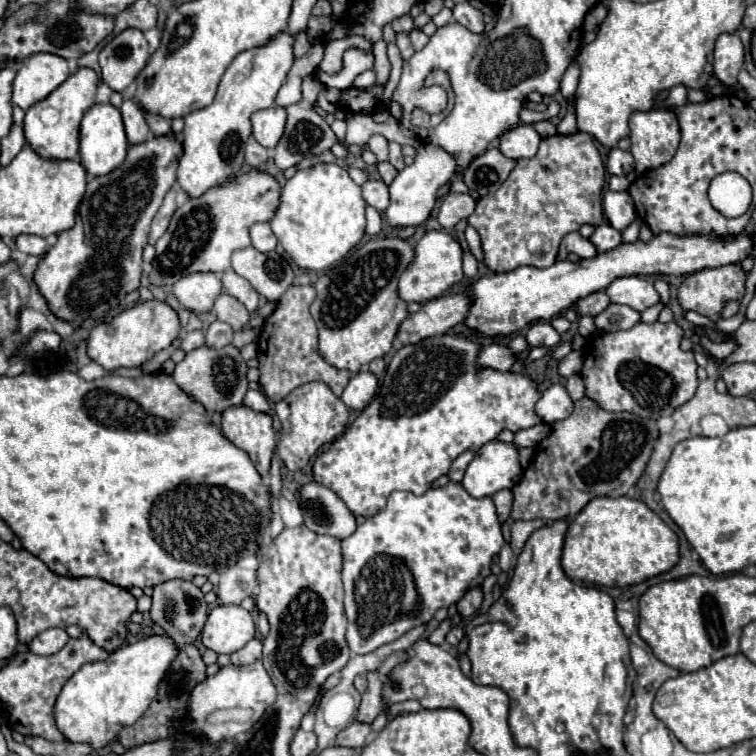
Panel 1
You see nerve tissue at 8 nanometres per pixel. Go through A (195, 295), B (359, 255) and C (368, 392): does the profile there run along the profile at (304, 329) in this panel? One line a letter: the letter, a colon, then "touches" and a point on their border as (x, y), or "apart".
A: apart
B: touches (318, 335)
C: touches (346, 384)

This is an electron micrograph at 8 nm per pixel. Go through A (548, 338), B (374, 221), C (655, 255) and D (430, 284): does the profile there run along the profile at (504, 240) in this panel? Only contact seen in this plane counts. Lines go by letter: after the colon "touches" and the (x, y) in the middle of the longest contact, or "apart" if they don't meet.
A: apart
B: apart
C: touches (522, 266)
D: apart

